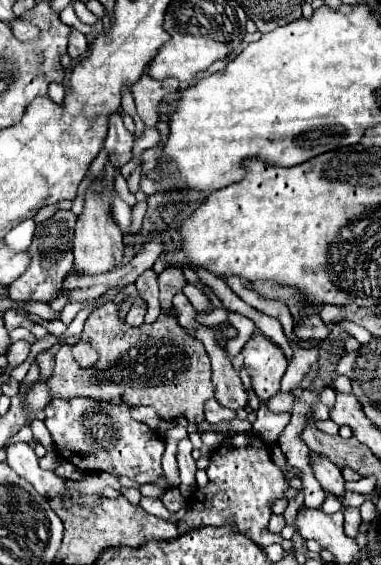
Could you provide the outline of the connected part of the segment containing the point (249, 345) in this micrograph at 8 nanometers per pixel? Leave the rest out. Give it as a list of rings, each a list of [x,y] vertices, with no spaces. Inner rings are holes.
[[[255,333],[243,347],[243,367],[249,371],[251,385],[261,401],[279,393],[281,377],[287,369],[287,357],[281,347],[275,345],[269,337]]]

